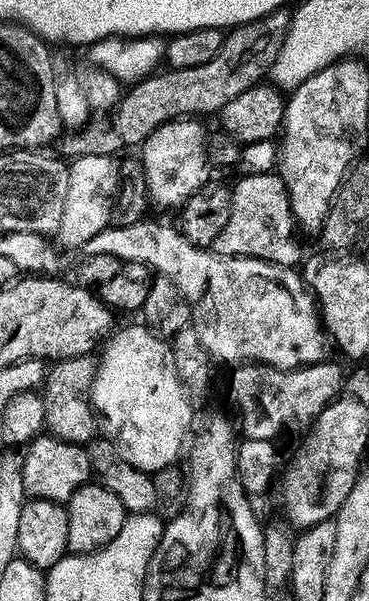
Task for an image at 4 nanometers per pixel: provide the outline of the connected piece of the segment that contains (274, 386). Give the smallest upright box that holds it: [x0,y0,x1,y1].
[234,360,348,441]

